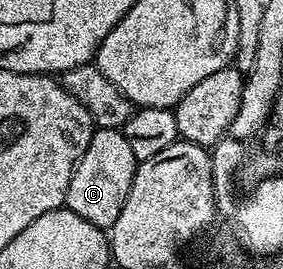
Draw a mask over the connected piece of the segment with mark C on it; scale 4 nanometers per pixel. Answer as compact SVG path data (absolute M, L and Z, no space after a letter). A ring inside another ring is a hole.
M96 129L89 140L89 148L85 148L69 180L66 209L77 212L81 220L89 220L89 224L97 229L110 231L111 226L117 224L117 216L121 216L121 208L125 208L129 188L133 188L136 165L129 140L125 140L122 129Z

